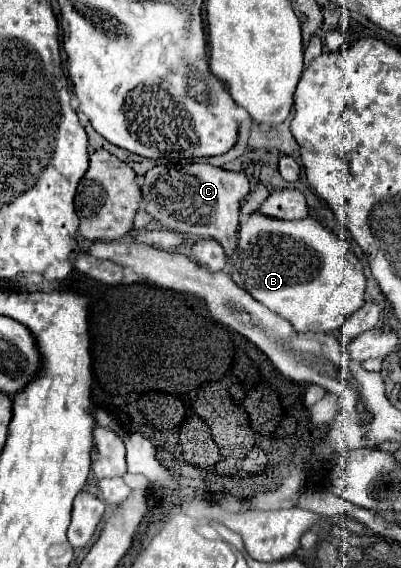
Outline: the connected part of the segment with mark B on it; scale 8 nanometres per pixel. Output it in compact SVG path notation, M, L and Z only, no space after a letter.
M253 211L239 227L235 255L231 255L231 279L243 287L255 301L263 303L283 319L291 321L297 331L313 331L313 333L333 333L337 331L345 319L363 307L365 299L365 275L363 265L357 255L350 249L350 244L329 229L325 229L317 219L305 217L299 221L285 219L267 219L267 215L259 215Z

